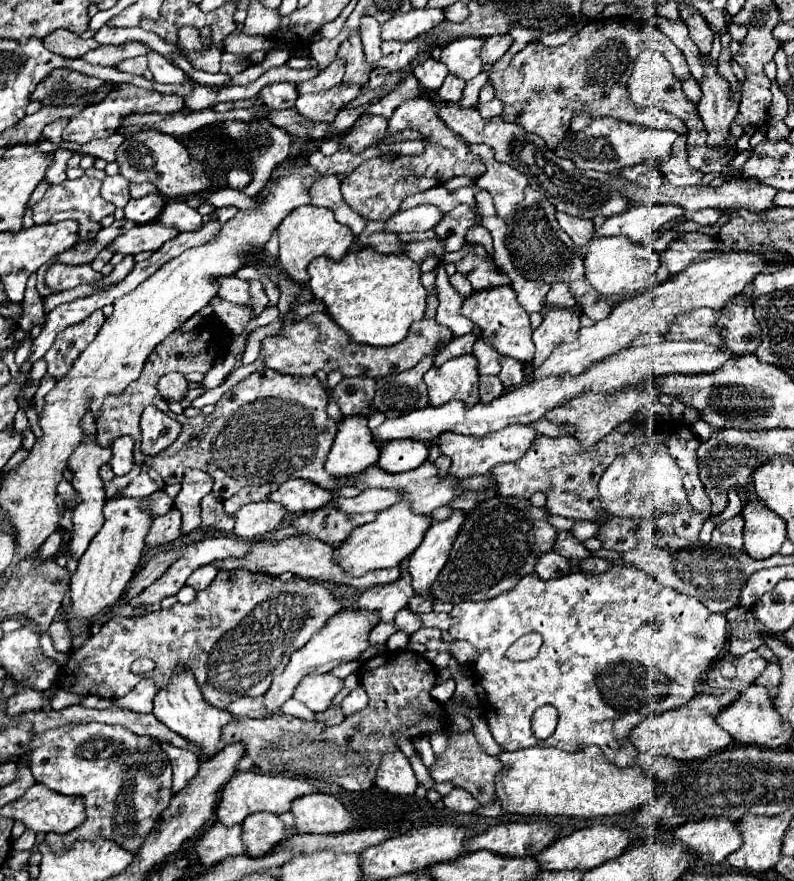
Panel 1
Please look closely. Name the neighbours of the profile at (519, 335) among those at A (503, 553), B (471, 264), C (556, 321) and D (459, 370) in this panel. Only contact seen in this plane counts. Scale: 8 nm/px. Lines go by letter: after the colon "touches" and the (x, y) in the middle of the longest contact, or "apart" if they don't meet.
A: apart
B: touches (491, 288)
C: touches (534, 346)
D: apart

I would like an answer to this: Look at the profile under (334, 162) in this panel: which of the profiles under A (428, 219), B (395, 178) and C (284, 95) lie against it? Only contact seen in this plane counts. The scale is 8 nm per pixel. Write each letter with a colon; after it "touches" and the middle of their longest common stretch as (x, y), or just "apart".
A: apart
B: touches (361, 163)
C: apart

